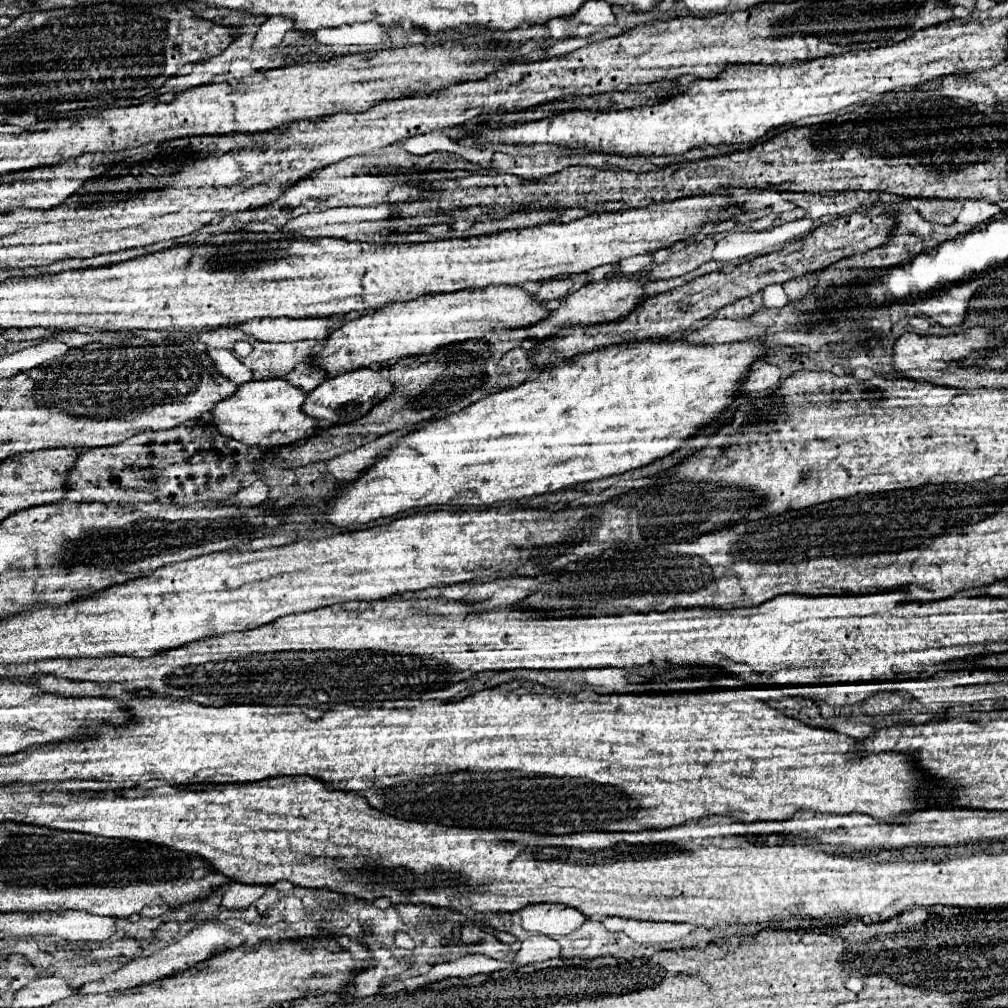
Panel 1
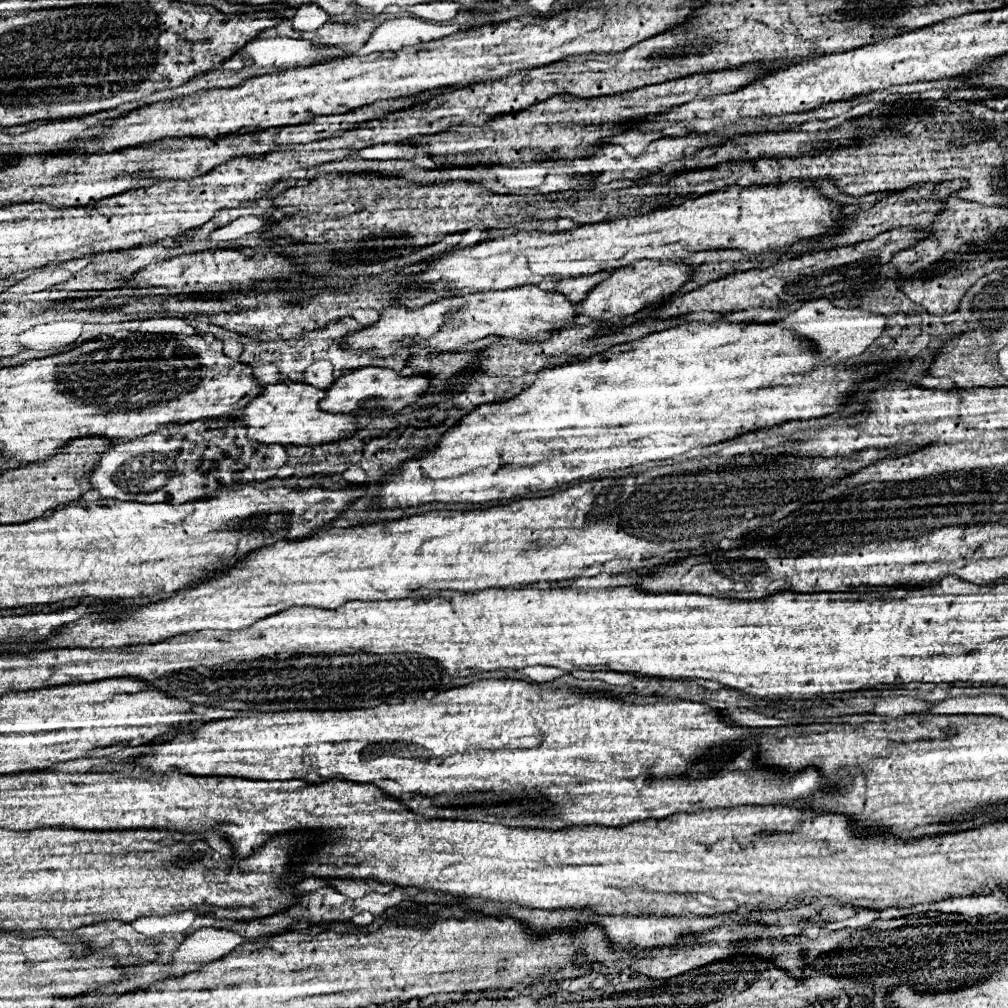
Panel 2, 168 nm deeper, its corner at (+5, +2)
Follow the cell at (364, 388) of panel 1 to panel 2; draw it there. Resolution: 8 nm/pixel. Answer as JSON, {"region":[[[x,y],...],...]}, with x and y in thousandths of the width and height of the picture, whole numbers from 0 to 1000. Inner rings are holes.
{"region":[[[357,365],[343,369],[337,373],[329,385],[323,387],[323,395],[317,399],[317,403],[323,409],[341,409],[341,411],[351,411],[351,413],[391,413],[399,409],[401,405],[413,401],[419,391],[423,391],[427,385],[427,377],[423,373],[401,373],[393,367],[385,365]]]}

